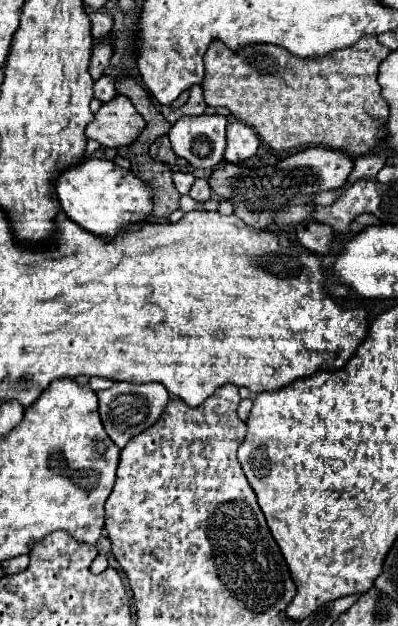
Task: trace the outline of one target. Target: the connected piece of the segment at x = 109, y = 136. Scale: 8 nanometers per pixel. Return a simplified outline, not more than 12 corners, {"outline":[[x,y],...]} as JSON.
{"outline":[[126,96],[102,104],[86,138],[132,144],[144,118]]}

